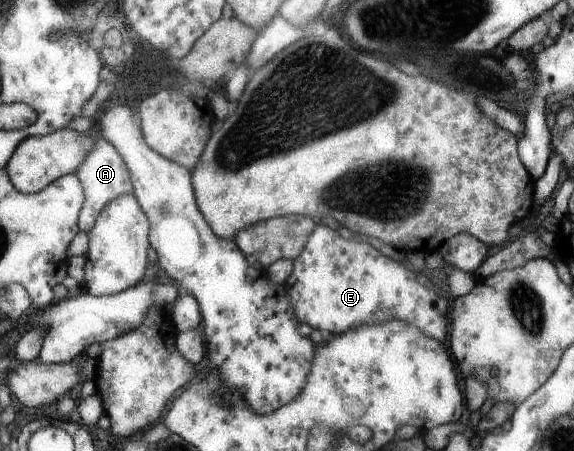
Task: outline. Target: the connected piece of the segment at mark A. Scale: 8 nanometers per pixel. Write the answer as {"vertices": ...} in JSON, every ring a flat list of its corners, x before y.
{"vertices":[[95,127,93,131,96,140,93,150,87,155,85,162,78,168,77,176,84,184,86,192,86,201,80,214,80,230,89,234,96,226,99,215,104,208,121,195,134,194,134,184,132,181,132,172,129,170,127,162,120,152,117,152,113,143,102,136,102,129]]}

